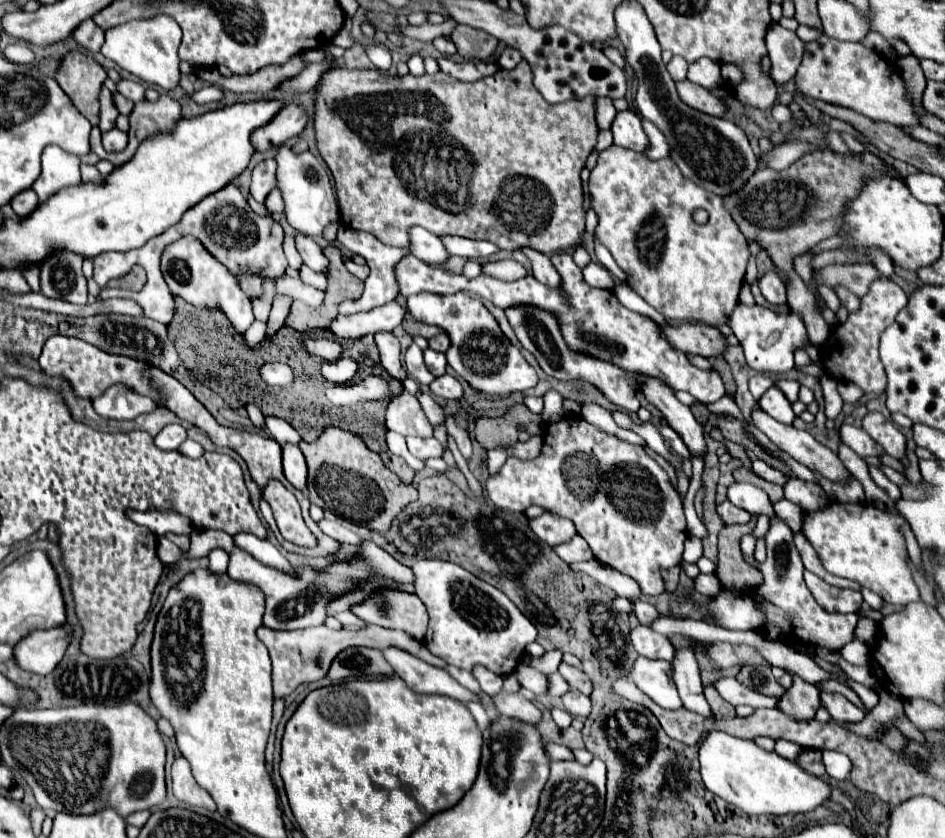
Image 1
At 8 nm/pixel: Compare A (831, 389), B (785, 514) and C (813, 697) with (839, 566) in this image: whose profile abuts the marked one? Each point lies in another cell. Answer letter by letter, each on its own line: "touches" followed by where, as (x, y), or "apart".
A: apart
B: touches (802, 520)
C: apart

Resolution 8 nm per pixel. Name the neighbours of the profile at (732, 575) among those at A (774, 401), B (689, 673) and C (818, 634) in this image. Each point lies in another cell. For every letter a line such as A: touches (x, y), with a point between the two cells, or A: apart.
A: apart
B: apart
C: touches (759, 573)

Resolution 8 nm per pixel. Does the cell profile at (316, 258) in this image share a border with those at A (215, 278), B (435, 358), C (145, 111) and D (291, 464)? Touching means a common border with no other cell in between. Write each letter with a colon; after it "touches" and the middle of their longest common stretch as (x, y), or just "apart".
A: apart
B: apart
C: apart
D: apart

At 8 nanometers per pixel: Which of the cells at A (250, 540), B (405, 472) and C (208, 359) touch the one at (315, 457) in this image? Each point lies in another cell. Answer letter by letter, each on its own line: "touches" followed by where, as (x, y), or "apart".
A: apart
B: touches (394, 473)
C: touches (345, 429)

